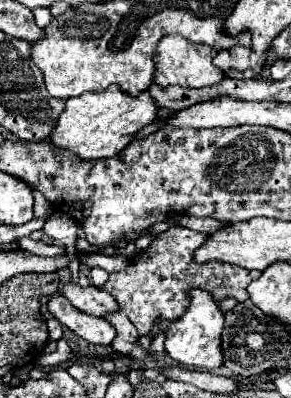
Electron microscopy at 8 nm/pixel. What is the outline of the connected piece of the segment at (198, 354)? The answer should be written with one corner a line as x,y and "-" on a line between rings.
194,290
190,292
192,302
190,308
182,318
172,322
166,330
166,344
164,350
172,360
176,360
182,366
194,366
202,370
214,370
222,364
222,326
224,326
224,314
218,310
216,302
212,300
210,292

